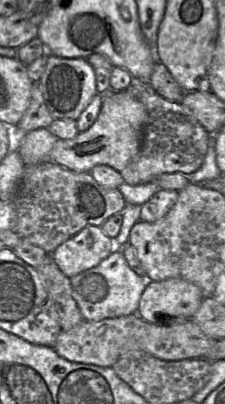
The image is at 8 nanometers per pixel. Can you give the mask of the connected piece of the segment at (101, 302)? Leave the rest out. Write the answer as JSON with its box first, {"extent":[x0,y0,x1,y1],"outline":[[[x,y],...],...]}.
{"extent":[70,204,147,321],"outline":[[[126,204],[122,211],[123,222],[119,234],[113,239],[114,251],[96,267],[85,270],[70,278],[72,296],[75,299],[83,320],[100,321],[137,314],[140,297],[147,285],[145,277],[137,275],[128,265],[120,250],[129,244],[129,235],[135,223],[140,221],[141,206]]]}

